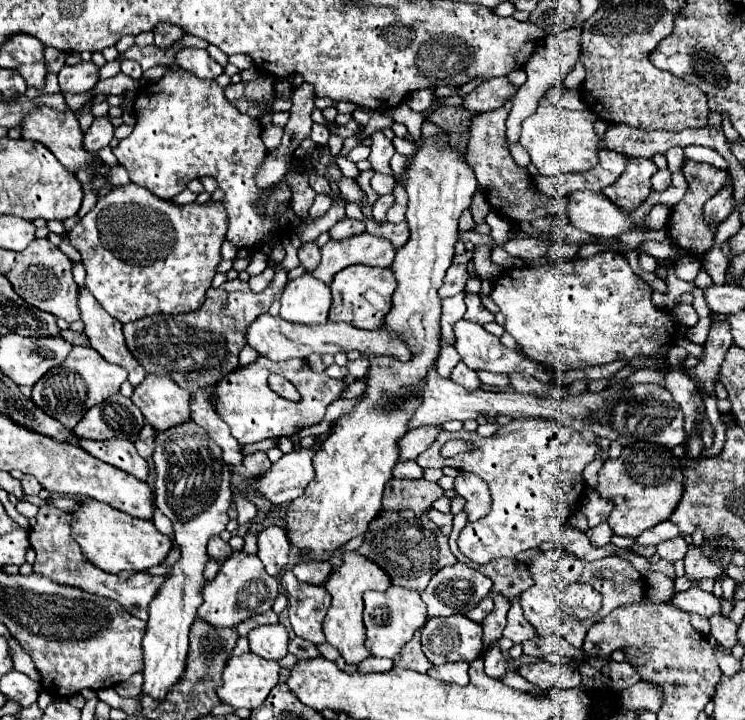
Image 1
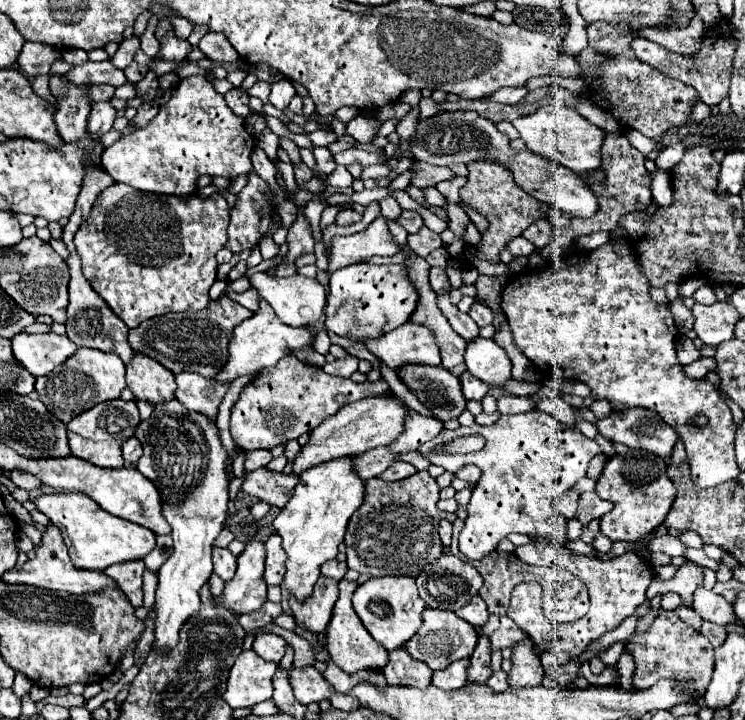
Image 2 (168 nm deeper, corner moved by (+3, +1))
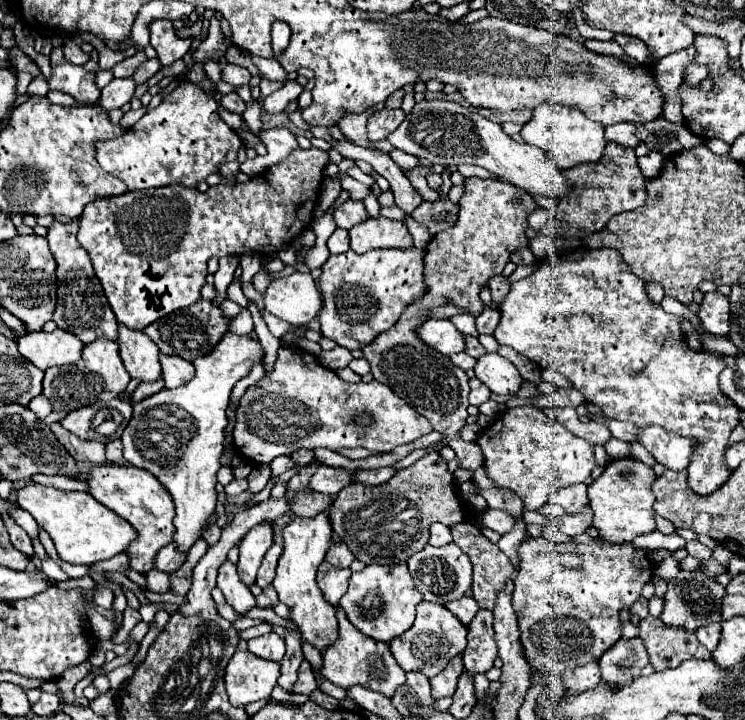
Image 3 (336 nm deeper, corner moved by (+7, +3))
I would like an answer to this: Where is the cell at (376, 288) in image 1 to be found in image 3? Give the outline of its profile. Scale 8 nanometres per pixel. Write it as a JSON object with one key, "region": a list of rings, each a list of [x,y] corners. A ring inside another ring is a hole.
{"region":[[[392,248],[392,250],[372,250],[372,252],[366,252],[366,254],[356,254],[356,252],[348,250],[344,254],[330,256],[328,262],[322,266],[320,288],[322,288],[322,296],[324,296],[324,308],[320,310],[322,336],[334,340],[338,346],[344,346],[348,350],[360,350],[366,344],[370,344],[376,336],[390,330],[398,322],[402,312],[412,302],[416,302],[424,296],[424,292],[426,292],[426,284],[424,284],[424,250],[420,250],[420,248],[394,250]],[[342,290],[360,290],[360,294],[364,296],[362,300],[366,302],[368,308],[362,308],[358,298],[354,300],[350,296],[350,292],[348,292],[348,296],[342,296],[344,294]]]}

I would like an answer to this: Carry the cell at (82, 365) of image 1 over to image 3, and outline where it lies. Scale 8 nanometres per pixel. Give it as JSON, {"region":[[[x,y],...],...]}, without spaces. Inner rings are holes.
{"region":[[[102,338],[86,344],[82,350],[82,358],[76,364],[48,368],[42,380],[42,396],[52,404],[54,412],[72,412],[96,402],[110,402],[126,388],[128,382],[130,376],[118,356],[118,344]]]}

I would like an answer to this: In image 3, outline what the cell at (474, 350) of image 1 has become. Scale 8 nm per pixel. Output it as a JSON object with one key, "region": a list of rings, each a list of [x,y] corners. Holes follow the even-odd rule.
{"region":[[[496,352],[480,356],[476,360],[474,374],[496,394],[516,394],[522,384],[522,376],[518,374],[516,366]]]}

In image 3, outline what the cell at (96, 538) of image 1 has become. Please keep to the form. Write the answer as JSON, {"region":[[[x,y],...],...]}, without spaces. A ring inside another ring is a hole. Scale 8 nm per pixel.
{"region":[[[28,484],[18,490],[16,504],[34,516],[38,526],[44,528],[54,540],[58,556],[70,564],[90,566],[94,562],[108,560],[120,552],[126,552],[138,538],[136,530],[126,520],[96,502],[88,492],[66,492],[52,486]]]}

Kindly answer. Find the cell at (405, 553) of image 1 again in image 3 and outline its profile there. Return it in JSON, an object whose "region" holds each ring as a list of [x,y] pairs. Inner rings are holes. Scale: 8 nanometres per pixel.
{"region":[[[434,452],[434,454],[422,456],[416,464],[398,470],[394,474],[394,478],[386,484],[368,486],[368,484],[354,482],[350,486],[344,486],[338,492],[338,498],[334,500],[334,504],[330,508],[330,520],[332,520],[334,532],[348,544],[348,548],[356,560],[364,562],[366,566],[370,566],[370,564],[394,564],[396,560],[408,562],[408,558],[412,554],[420,552],[428,544],[430,524],[449,521],[450,527],[466,520],[469,514],[472,516],[474,510],[470,510],[470,507],[463,502],[458,494],[458,488],[456,488],[452,474],[446,470],[446,462]]]}

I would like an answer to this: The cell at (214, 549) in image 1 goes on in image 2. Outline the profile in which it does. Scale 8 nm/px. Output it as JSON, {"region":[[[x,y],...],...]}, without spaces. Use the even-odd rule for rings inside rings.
{"region":[[[214,548],[214,574],[218,574],[224,582],[232,580],[236,572],[236,556],[228,548]]]}

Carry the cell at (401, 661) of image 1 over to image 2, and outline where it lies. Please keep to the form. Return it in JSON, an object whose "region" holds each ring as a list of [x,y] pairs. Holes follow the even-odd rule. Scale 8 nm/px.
{"region":[[[404,648],[390,652],[390,662],[382,672],[384,672],[388,684],[428,688],[430,680],[432,680],[432,670],[426,664],[412,660],[412,656]]]}

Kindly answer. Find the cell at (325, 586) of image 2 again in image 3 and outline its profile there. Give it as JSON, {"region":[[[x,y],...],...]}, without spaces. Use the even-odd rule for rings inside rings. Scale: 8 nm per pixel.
{"region":[[[322,562],[316,574],[316,582],[318,588],[322,588],[322,596],[328,604],[338,606],[338,600],[342,598],[342,594],[346,592],[348,586],[348,578],[350,578],[350,570],[342,570],[342,568],[334,568],[328,562]]]}

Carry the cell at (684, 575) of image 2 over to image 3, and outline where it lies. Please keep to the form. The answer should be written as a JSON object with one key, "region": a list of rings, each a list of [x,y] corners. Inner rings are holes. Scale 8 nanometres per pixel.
{"region":[[[680,570],[680,574],[668,584],[668,592],[664,596],[664,610],[660,614],[662,622],[668,622],[672,626],[682,626],[690,632],[694,632],[696,628],[702,628],[706,624],[720,622],[718,602],[722,602],[724,594],[726,594],[724,588],[720,584],[708,580],[704,574],[694,574],[694,572],[688,572],[688,570]]]}

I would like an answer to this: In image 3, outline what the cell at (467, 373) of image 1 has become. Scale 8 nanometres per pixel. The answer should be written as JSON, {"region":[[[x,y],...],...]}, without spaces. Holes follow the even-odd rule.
{"region":[[[470,378],[470,404],[480,406],[488,398],[490,398],[490,390],[478,378]]]}

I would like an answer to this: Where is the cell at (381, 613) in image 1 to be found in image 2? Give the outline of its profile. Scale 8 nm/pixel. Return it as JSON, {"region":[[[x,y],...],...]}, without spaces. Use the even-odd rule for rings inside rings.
{"region":[[[380,576],[368,578],[362,582],[352,596],[354,610],[362,620],[364,628],[372,634],[376,642],[380,642],[388,652],[400,648],[414,636],[418,626],[422,624],[422,612],[426,610],[426,602],[418,596],[418,588],[414,578],[410,576]]]}

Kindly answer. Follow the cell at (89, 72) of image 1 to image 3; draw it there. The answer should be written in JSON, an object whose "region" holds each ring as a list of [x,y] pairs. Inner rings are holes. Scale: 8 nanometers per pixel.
{"region":[[[136,52],[134,56],[118,62],[118,64],[112,68],[114,78],[128,78],[128,76],[132,76],[134,70],[136,70],[144,60],[146,60],[146,54],[144,54],[144,52]]]}

